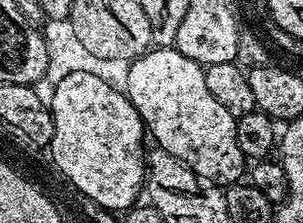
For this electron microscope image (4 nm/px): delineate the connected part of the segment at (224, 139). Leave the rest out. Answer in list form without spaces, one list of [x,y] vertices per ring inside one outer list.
[[[174,46],[155,47],[149,49],[138,59],[130,60],[127,71],[127,100],[137,109],[143,118],[144,128],[156,139],[158,150],[165,151],[177,157],[194,175],[207,180],[208,183],[228,185],[238,183],[244,178],[245,156],[241,153],[241,145],[237,145],[236,116],[225,109],[225,105],[217,102],[217,97],[209,91],[205,83],[206,70],[204,64],[185,57],[185,53],[175,50]]]

